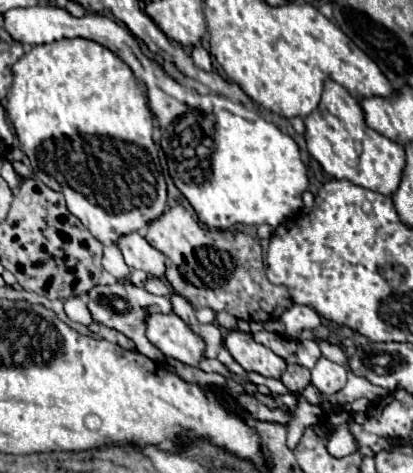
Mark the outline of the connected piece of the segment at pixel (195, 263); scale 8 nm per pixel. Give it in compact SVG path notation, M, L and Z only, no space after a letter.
M182 205L170 207L162 217L152 221L146 231L146 241L162 251L170 263L180 269L180 263L190 267L196 277L214 291L216 299L222 305L222 311L228 311L236 319L244 321L270 321L280 319L280 315L292 305L290 293L284 285L272 285L264 277L264 261L262 249L254 243L252 235L240 231L218 231L218 229L204 229L186 211Z

